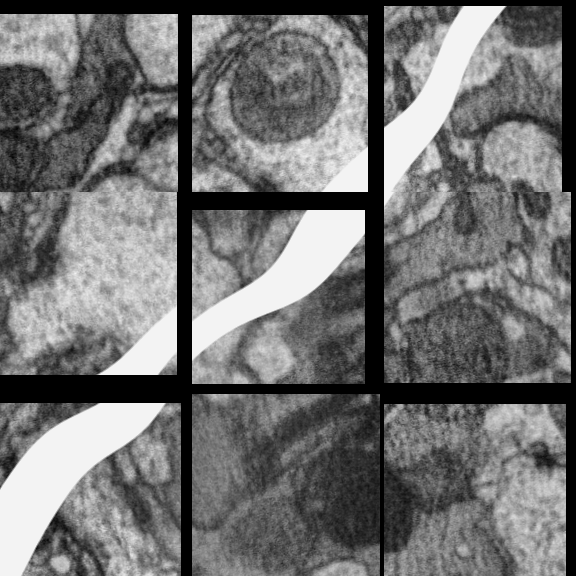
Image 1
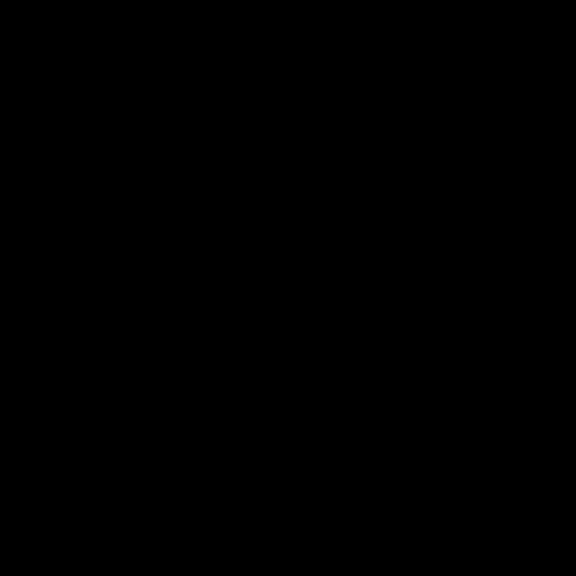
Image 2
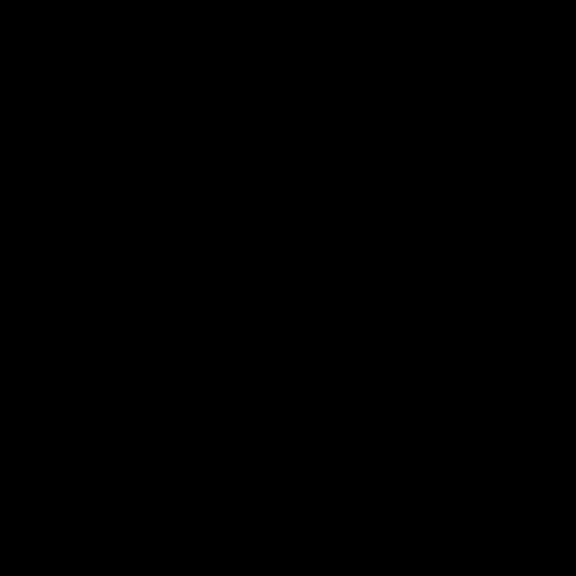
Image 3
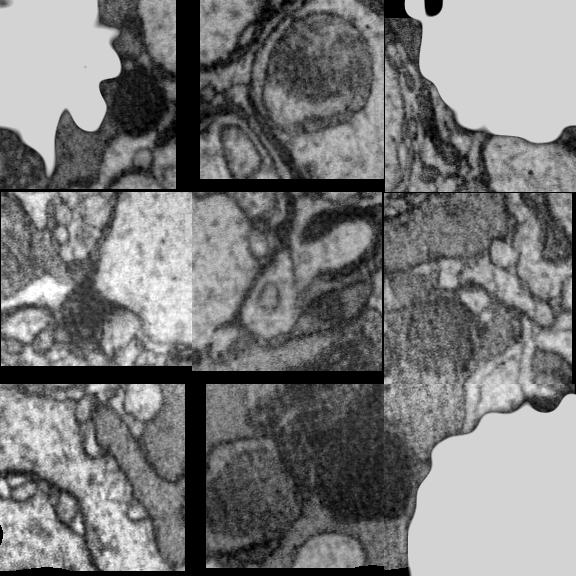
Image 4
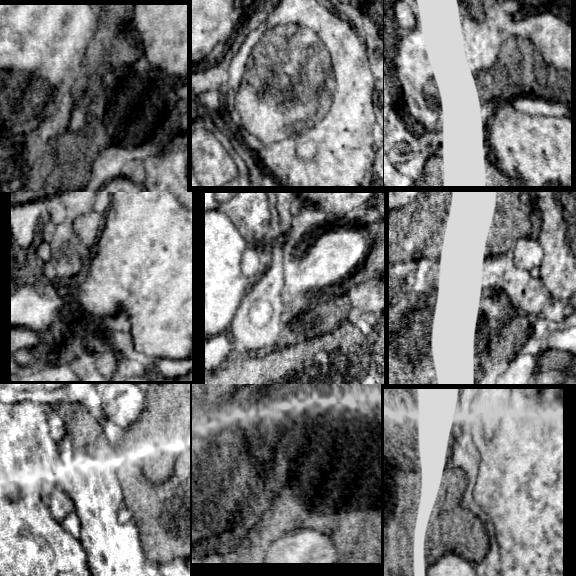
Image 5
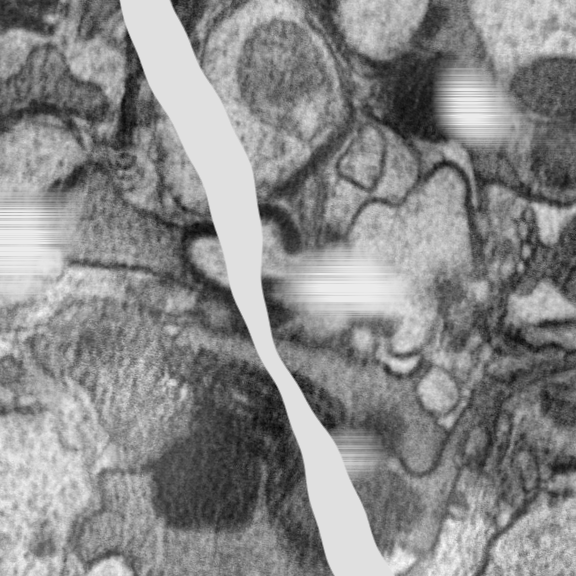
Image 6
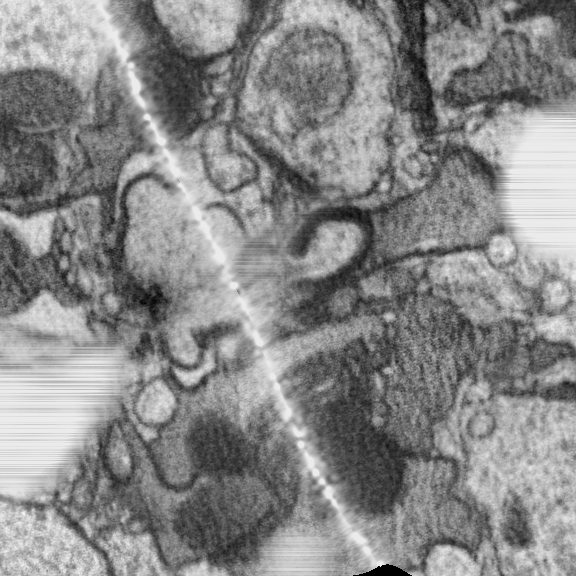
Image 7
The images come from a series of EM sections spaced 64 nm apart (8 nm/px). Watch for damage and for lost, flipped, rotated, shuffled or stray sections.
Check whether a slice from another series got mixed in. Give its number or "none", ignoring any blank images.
none

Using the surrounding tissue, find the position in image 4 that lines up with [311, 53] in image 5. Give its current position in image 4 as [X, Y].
[345, 46]

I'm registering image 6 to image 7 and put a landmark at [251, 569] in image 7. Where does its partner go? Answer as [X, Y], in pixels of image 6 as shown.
[307, 572]

